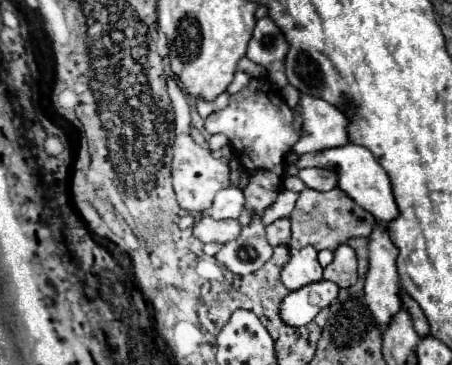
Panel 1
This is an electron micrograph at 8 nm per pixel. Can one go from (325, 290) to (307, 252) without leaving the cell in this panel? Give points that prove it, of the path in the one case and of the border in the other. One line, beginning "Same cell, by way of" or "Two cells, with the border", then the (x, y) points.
Two cells, with the border (290, 290), (301, 289), (304, 285), (311, 284), (311, 282), (314, 281), (321, 281), (323, 278)

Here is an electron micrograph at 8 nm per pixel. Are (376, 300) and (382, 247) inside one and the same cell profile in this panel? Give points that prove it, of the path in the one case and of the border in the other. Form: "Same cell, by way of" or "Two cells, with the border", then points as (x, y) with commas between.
Same cell, by way of (387, 274)

